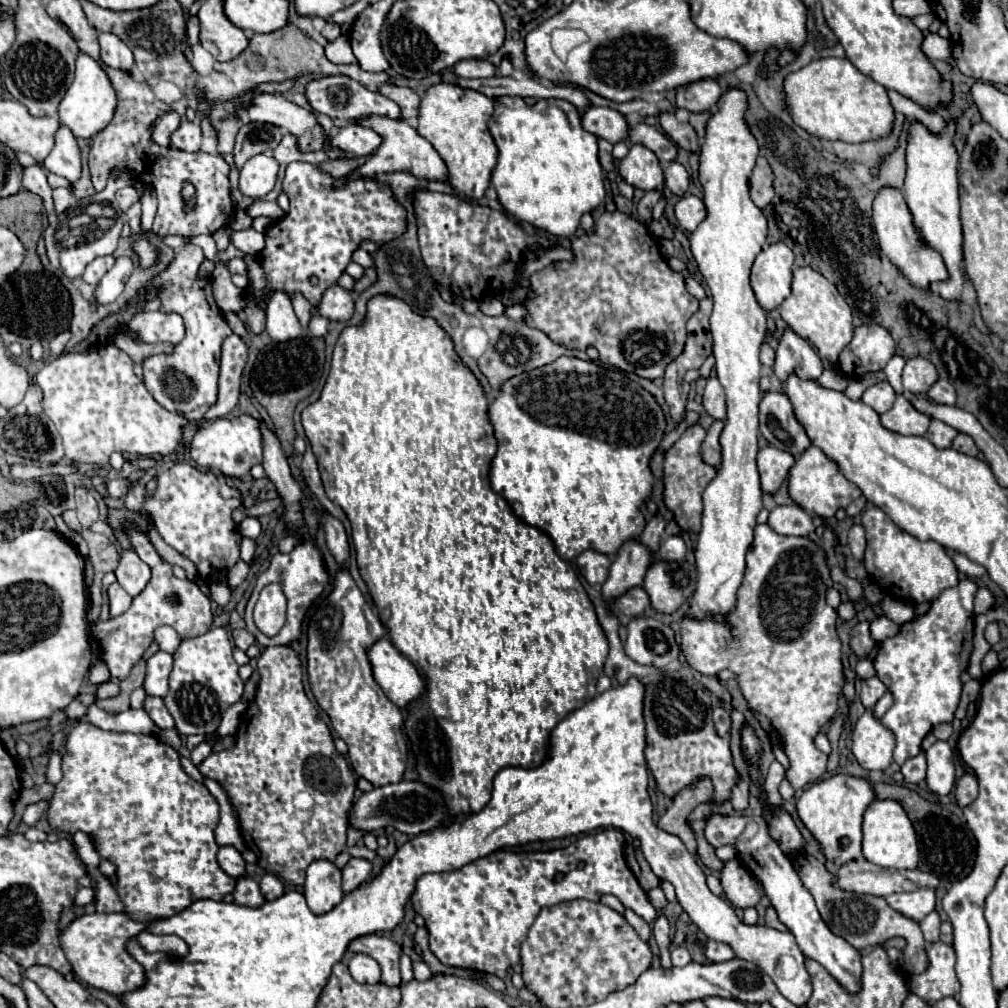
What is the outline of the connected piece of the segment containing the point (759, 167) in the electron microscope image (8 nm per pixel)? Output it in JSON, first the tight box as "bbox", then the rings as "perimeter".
{"bbox":[750,156,774,208],"perimeter":[[[758,156],[750,174],[750,198],[758,208],[768,206],[774,198],[774,174],[762,156]]]}

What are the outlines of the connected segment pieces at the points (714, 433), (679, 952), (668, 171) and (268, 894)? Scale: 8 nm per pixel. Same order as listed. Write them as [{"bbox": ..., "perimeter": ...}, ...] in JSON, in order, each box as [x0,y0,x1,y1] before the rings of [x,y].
[{"bbox":[700,420,724,466],"perimeter":[[[716,420],[716,422],[708,428],[706,438],[704,438],[704,442],[702,442],[702,448],[700,448],[702,460],[704,460],[706,464],[710,464],[710,466],[718,466],[718,464],[720,464],[720,442],[718,442],[718,438],[720,438],[720,430],[722,430],[722,428],[724,428],[724,422],[722,422],[722,420]]]},{"bbox":[672,946,692,966],"perimeter":[[[676,946],[676,948],[672,950],[672,964],[674,964],[674,966],[686,966],[690,960],[692,960],[692,958],[690,958],[690,952],[688,952],[684,946]]]},{"bbox":[664,162,688,196],"perimeter":[[[670,162],[666,168],[664,168],[664,178],[666,178],[666,186],[676,194],[676,196],[682,196],[686,190],[688,190],[688,172],[686,168],[680,164],[680,162]]]},{"bbox":[260,874,284,900],"perimeter":[[[266,874],[262,878],[262,882],[260,882],[260,890],[262,890],[266,900],[276,900],[276,898],[280,898],[284,894],[284,884],[282,884],[282,880],[278,876]]]}]

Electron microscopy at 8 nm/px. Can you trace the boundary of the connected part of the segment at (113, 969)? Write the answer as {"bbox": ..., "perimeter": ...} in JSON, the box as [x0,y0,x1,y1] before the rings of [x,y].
{"bbox":[60,912,146,996],"perimeter":[[[100,912],[84,914],[84,916],[72,920],[60,932],[60,946],[62,946],[68,962],[72,964],[74,974],[82,982],[120,996],[128,990],[140,988],[146,982],[144,968],[124,950],[126,942],[144,928],[146,928],[146,924],[132,922],[126,914],[100,914]]]}

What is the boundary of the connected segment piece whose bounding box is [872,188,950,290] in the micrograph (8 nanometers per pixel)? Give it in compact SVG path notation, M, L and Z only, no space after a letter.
M884 188L880 190L880 194L874 200L874 228L878 234L878 242L880 242L880 250L888 256L888 260L900 270L900 274L906 276L906 280L910 282L910 286L918 288L918 290L930 290L932 282L942 282L948 280L948 270L946 264L942 260L942 256L924 242L920 230L914 226L912 222L912 214L908 210L908 204L902 196L900 190L894 188Z

